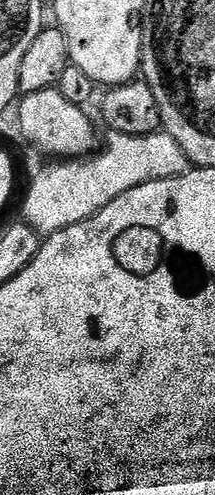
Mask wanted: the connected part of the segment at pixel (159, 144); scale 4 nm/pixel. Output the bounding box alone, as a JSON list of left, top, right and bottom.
[21,130,188,234]

